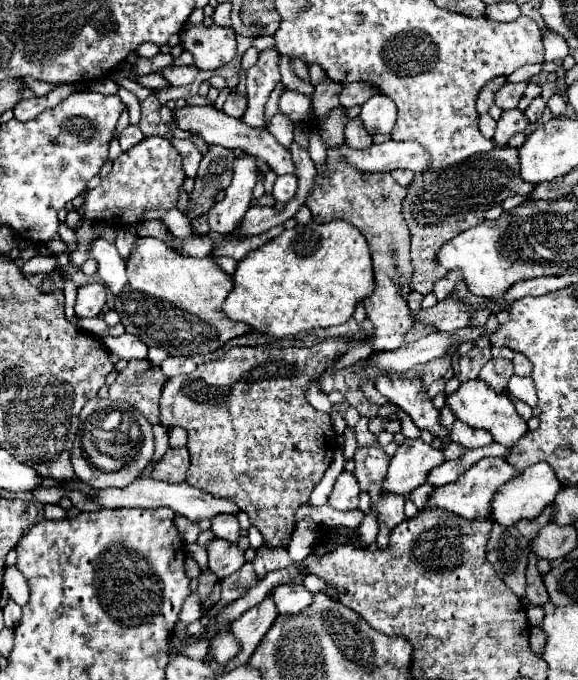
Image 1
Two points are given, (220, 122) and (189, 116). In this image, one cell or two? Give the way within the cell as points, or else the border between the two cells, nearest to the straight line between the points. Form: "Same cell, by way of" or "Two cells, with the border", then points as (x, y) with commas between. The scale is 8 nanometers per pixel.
Same cell, by way of (205, 118)

